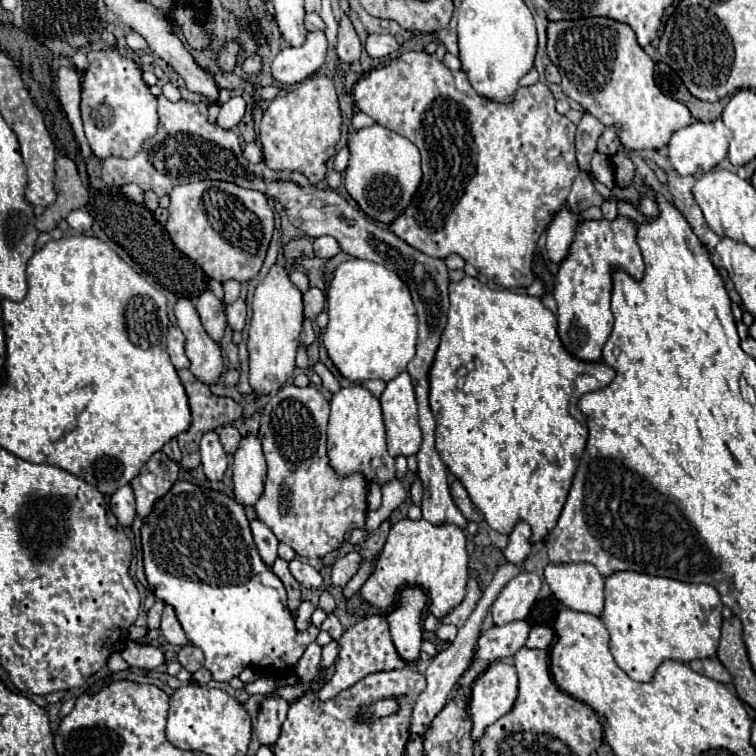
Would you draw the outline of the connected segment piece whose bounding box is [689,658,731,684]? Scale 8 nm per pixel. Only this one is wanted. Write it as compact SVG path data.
M717 658L693 660L693 662L689 662L689 666L691 666L695 672L699 672L699 674L703 674L703 676L709 676L709 678L721 682L721 684L729 684L729 682L731 682L731 674L723 668L723 664L721 664Z

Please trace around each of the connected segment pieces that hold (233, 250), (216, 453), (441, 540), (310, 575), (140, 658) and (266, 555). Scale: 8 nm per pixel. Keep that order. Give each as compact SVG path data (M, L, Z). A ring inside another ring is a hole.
M201 180L171 190L169 220L165 224L173 244L195 260L207 276L225 282L235 278L239 282L251 280L265 258L273 234L273 210L267 198L233 182Z
M205 432L199 448L201 448L201 464L205 476L211 482L219 482L227 470L227 454L219 442L217 432Z
M399 520L391 526L387 542L377 558L373 574L361 586L359 594L371 606L387 610L393 606L397 594L407 586L419 586L427 592L429 598L429 614L435 618L447 616L457 604L461 604L465 596L467 584L467 550L465 550L465 534L455 524L433 526L427 520Z
M295 558L295 560L289 562L289 572L293 574L293 578L297 582L307 586L309 590L323 590L323 578L313 566L309 566L309 564Z
M129 640L127 646L121 650L121 656L123 660L129 664L129 666L135 666L135 668L143 668L143 670L153 670L157 668L159 664L165 662L163 658L163 652L155 646L143 646L135 640Z
M261 520L251 522L251 532L253 532L253 538L255 538L255 546L257 546L259 554L261 554L261 560L271 568L275 558L277 558L279 540L275 538L275 534Z

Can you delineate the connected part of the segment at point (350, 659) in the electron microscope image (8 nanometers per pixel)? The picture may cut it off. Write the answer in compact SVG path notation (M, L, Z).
M369 616L357 624L353 624L351 628L347 628L343 632L343 636L337 640L339 646L339 654L337 654L337 664L335 664L335 674L333 678L321 688L319 692L319 700L329 700L333 696L337 696L341 690L353 686L357 680L365 678L367 674L373 672L381 672L381 670L395 670L395 668L405 668L407 662L403 662L391 642L389 636L389 626L385 616Z

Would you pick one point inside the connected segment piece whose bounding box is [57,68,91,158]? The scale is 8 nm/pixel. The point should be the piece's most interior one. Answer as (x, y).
(67, 80)

